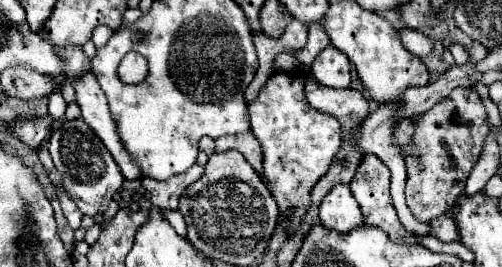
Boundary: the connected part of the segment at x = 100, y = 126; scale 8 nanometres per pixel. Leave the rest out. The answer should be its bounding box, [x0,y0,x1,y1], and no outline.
[71,72,141,180]

